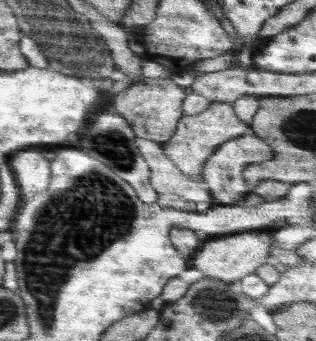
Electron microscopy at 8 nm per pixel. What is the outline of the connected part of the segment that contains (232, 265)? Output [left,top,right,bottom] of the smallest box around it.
[193,231,273,288]

